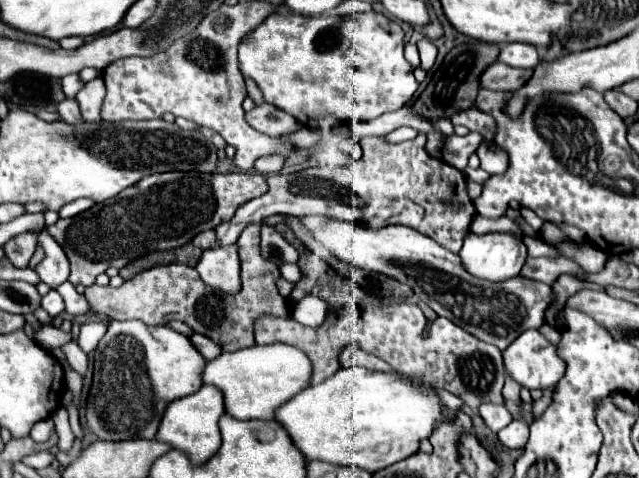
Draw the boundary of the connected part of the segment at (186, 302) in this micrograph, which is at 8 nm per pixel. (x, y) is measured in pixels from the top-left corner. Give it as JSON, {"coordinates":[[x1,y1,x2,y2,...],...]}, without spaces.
{"coordinates":[[261,222,249,224,237,240,241,258,241,290,237,294,225,294,207,286,195,268,185,264,155,266,135,274,119,288,113,286,87,286,85,298,97,314,107,314,113,320,141,320,145,324,165,324,169,320,181,320,195,332,211,338,225,352,255,346,255,322,261,316,291,318,291,304,279,294,277,280,279,268,265,260,260,253]]}

